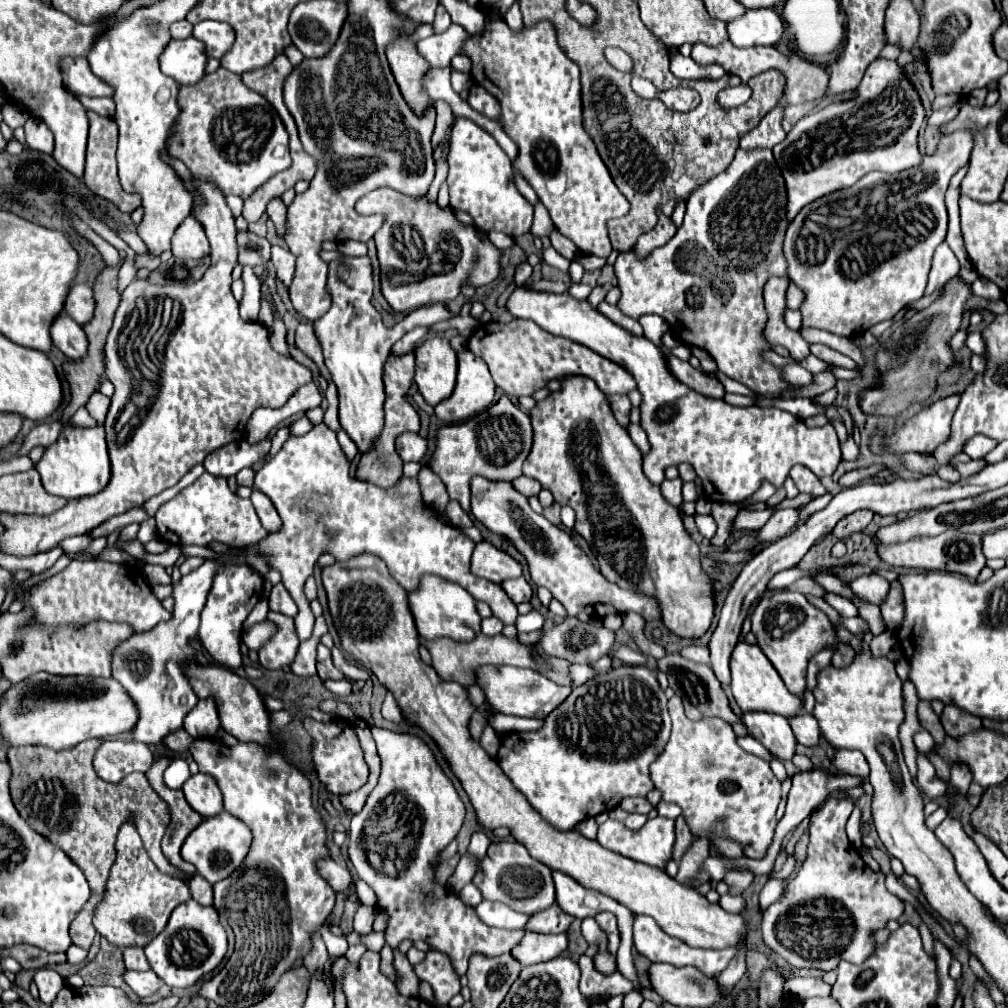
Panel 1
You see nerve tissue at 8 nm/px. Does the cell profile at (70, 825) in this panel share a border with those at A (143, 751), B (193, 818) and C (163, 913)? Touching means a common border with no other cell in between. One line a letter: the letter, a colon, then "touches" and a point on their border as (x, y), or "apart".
A: touches (103, 779)
B: touches (163, 852)
C: touches (113, 864)

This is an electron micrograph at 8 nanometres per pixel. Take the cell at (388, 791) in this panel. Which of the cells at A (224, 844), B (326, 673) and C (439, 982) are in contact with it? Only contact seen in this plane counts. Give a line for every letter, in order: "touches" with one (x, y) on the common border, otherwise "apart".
A: apart
B: apart
C: touches (449, 959)

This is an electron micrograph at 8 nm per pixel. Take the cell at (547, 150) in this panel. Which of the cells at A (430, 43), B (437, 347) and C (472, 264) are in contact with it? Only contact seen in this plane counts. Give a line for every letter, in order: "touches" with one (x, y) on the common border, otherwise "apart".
A: touches (461, 44)
B: apart
C: apart

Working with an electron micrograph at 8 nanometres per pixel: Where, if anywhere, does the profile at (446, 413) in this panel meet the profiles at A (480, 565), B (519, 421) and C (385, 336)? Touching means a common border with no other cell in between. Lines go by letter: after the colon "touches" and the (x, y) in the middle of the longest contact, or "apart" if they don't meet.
A: apart
B: touches (470, 417)
C: apart

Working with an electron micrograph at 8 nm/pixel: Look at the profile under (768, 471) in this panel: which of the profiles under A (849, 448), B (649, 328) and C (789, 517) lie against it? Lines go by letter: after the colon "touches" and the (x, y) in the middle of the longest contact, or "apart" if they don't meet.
A: touches (839, 451)
B: touches (651, 342)
C: apart

